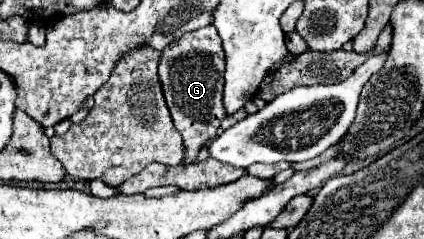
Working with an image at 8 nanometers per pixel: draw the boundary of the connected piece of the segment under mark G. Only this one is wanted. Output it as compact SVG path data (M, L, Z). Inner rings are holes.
M214 26L200 28L196 32L182 34L176 44L170 44L158 64L158 76L162 82L166 104L172 112L172 120L176 130L184 138L186 160L184 164L192 164L200 152L200 148L216 136L220 122L224 120L224 50L220 36Z

